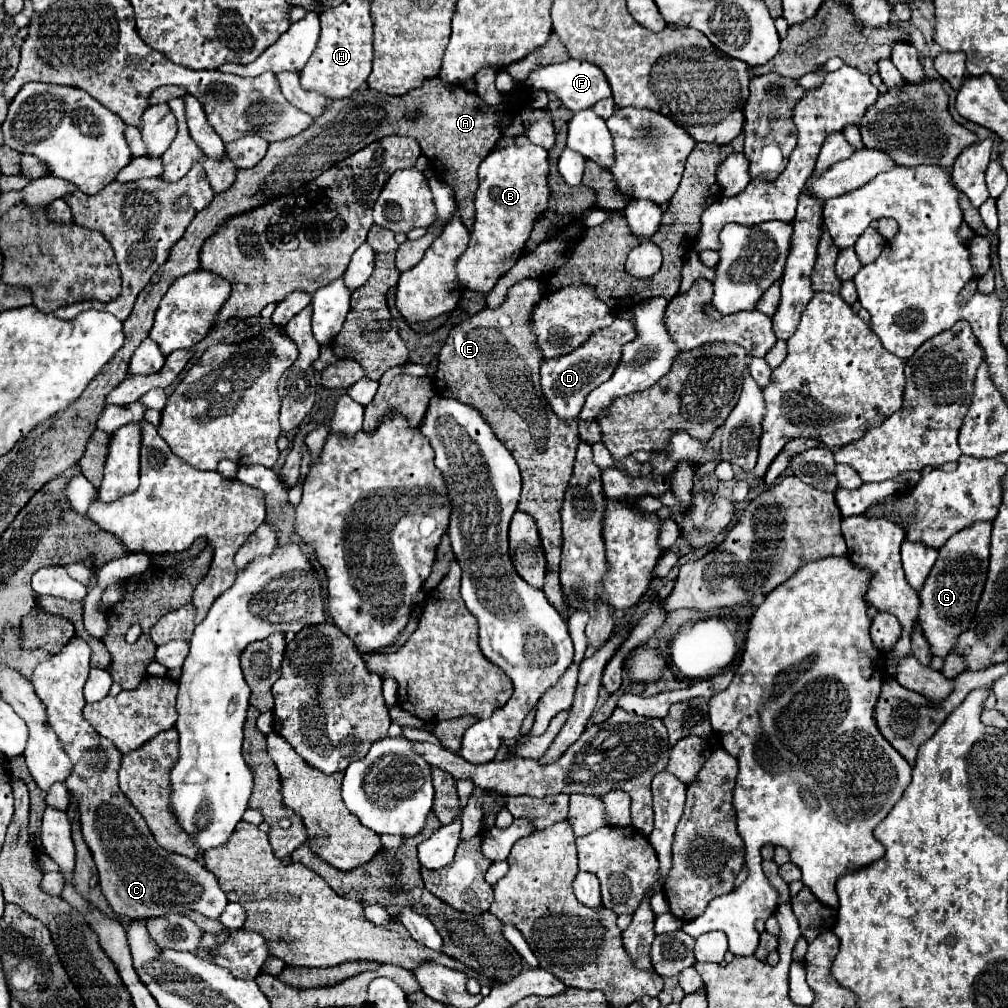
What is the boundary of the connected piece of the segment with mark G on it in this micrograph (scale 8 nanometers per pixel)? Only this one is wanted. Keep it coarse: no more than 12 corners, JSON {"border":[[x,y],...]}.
{"border":[[991,521],[939,549],[919,625],[945,659],[987,579]]}

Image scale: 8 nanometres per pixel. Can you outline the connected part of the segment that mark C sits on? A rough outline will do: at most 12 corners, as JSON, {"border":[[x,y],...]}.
{"border":[[91,649],[35,667],[113,911],[143,921],[227,905],[201,861],[165,851],[83,717]]}

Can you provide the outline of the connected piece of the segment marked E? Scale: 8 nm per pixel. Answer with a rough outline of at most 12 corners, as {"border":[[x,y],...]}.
{"border":[[545,289],[453,327],[433,387],[479,409],[523,477],[543,593],[567,619],[559,511],[581,439],[543,399]]}

